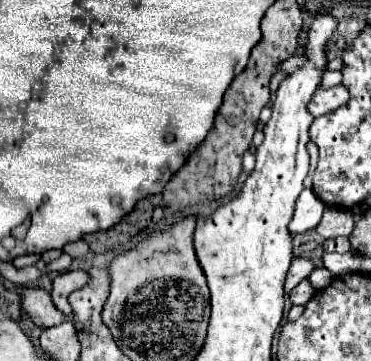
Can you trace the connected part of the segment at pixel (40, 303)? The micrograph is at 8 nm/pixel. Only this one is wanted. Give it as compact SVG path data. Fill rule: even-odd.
M34 287L34 289L24 289L24 295L22 295L22 301L24 301L24 311L30 315L30 319L46 329L46 327L54 327L58 323L64 323L66 321L66 315L62 315L56 305L52 303L52 297L50 293L46 293L44 289L40 287Z

